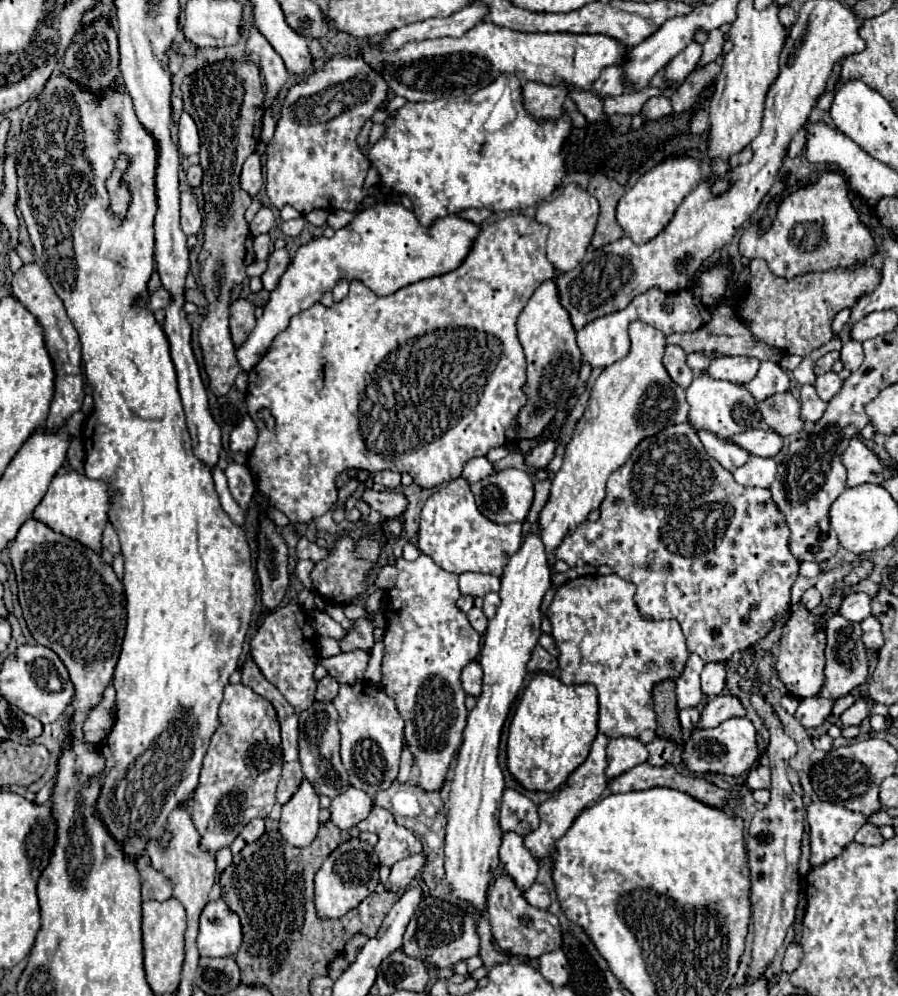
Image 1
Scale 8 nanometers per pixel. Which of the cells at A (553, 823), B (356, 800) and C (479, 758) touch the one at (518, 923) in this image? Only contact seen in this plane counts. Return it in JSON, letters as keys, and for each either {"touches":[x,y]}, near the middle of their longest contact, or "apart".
{"A":"apart","B":"apart","C":{"touches":[487,893]}}

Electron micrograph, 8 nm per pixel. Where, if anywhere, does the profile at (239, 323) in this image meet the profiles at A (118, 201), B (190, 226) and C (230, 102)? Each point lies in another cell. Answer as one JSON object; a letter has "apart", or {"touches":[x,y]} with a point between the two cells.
{"A":"apart","B":"apart","C":{"touches":[229,327]}}

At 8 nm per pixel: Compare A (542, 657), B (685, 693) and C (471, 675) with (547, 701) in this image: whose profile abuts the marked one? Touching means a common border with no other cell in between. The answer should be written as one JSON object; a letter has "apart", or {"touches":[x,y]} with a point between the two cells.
{"A":{"touches":[545,672]},"B":"apart","C":"apart"}

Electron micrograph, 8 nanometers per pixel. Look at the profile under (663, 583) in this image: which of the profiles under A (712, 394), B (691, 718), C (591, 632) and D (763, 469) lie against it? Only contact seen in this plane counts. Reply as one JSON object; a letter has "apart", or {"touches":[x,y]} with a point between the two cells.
{"A":{"touches":[693,426]},"B":"apart","C":{"touches":[653,618]},"D":{"touches":[747,486]}}

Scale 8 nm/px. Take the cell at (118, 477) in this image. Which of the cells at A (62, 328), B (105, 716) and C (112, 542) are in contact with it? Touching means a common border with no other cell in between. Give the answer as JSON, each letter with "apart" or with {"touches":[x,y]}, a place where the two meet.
{"A":{"touches":[68,318]},"B":{"touches":[114,715]},"C":{"touches":[117,537]}}

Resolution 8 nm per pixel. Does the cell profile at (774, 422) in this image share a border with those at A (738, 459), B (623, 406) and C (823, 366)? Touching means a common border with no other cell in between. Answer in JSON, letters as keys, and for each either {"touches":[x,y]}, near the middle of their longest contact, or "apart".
{"A":"apart","B":"apart","C":"apart"}

